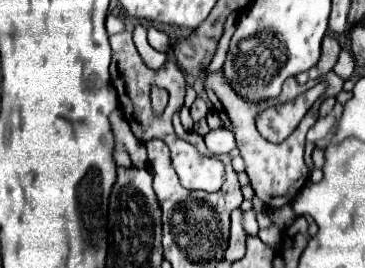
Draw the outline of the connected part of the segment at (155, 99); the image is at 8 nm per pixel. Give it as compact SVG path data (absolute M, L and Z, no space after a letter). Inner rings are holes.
M151 87L151 107L153 107L153 113L163 113L167 105L167 91L165 89L159 89L159 87Z

